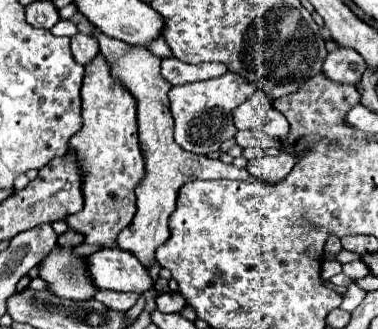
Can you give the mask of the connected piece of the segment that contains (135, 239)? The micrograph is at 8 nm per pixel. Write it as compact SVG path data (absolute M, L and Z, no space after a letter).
M96 31L94 35L100 43L100 53L108 59L112 67L112 75L136 97L138 101L138 127L140 127L140 149L144 157L144 177L136 187L136 215L132 223L120 231L118 247L130 251L138 257L138 261L148 269L154 263L154 251L168 239L168 217L174 211L178 189L186 181L194 179L256 179L246 169L236 169L234 165L226 165L220 159L200 157L196 153L184 151L172 137L174 121L168 105L168 91L172 85L160 77L160 57L152 55L144 47L132 47L124 41L110 39L104 33Z

